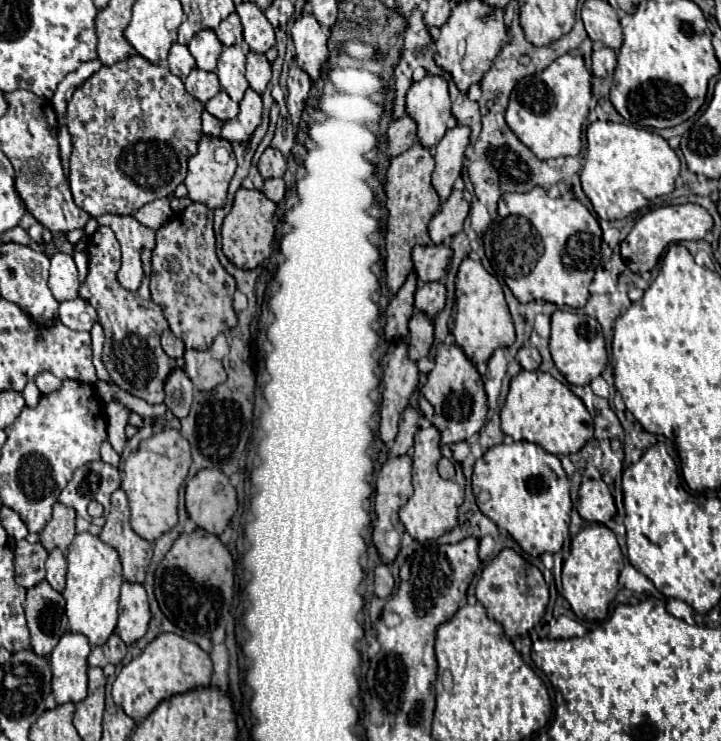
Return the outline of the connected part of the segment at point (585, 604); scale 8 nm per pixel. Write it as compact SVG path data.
M602 523L584 527L571 541L569 556L562 565L562 592L582 621L602 621L608 617L608 607L618 593L618 575L624 565L624 555L616 535Z

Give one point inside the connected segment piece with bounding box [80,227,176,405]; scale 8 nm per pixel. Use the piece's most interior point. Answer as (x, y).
(131, 347)

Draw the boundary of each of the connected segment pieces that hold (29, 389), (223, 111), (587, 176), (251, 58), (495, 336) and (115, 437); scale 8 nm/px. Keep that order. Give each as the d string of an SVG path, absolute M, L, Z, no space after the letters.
M28 383L26 389L22 391L24 395L24 401L26 401L26 407L36 407L38 405L38 399L40 399L40 391L36 387L36 383Z
M220 91L206 105L206 111L218 119L234 119L238 115L238 103L234 103L226 91Z
M594 121L588 131L588 153L586 153L586 163L582 167L580 179L582 179L582 189L586 197L592 201L594 211L598 213L600 219L622 219L630 215L632 211L638 211L644 207L650 199L668 195L674 191L674 181L680 175L680 159L678 155L668 147L666 139L662 139L658 133L646 131L646 129L636 129L624 123L602 123Z
M250 51L248 55L248 61L246 61L246 79L250 83L250 87L256 91L256 93L264 93L268 81L270 81L270 63L266 59L264 53L254 53Z
M464 259L460 263L460 271L456 277L456 307L450 323L450 333L472 365L486 363L496 349L510 347L516 339L502 287L496 277L492 277L478 261Z
M108 403L106 407L106 419L108 419L108 441L116 449L116 453L122 453L126 445L126 433L124 427L128 425L128 409L120 403Z

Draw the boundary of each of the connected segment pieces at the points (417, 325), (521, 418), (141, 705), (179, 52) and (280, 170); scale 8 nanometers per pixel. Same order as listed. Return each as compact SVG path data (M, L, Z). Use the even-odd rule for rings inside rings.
M416 311L412 315L408 343L410 343L410 359L412 361L418 361L420 357L428 355L428 351L434 343L434 325L426 313Z
M520 371L510 381L506 403L500 411L500 427L514 441L530 441L542 445L552 455L570 455L584 447L592 437L592 415L580 397L568 385L544 371Z
M160 633L154 641L146 645L146 649L138 657L134 657L128 665L122 667L122 671L112 683L112 699L124 709L126 715L134 719L144 719L160 701L176 693L210 685L210 677L212 661L206 651L176 633Z
M174 43L168 51L168 69L174 75L178 75L180 79L184 79L184 77L188 77L188 71L192 71L192 67L196 67L196 61L192 59L188 47Z
M268 147L262 155L260 155L260 163L258 163L258 171L264 179L268 177L282 177L286 171L286 159L282 157L280 151Z

